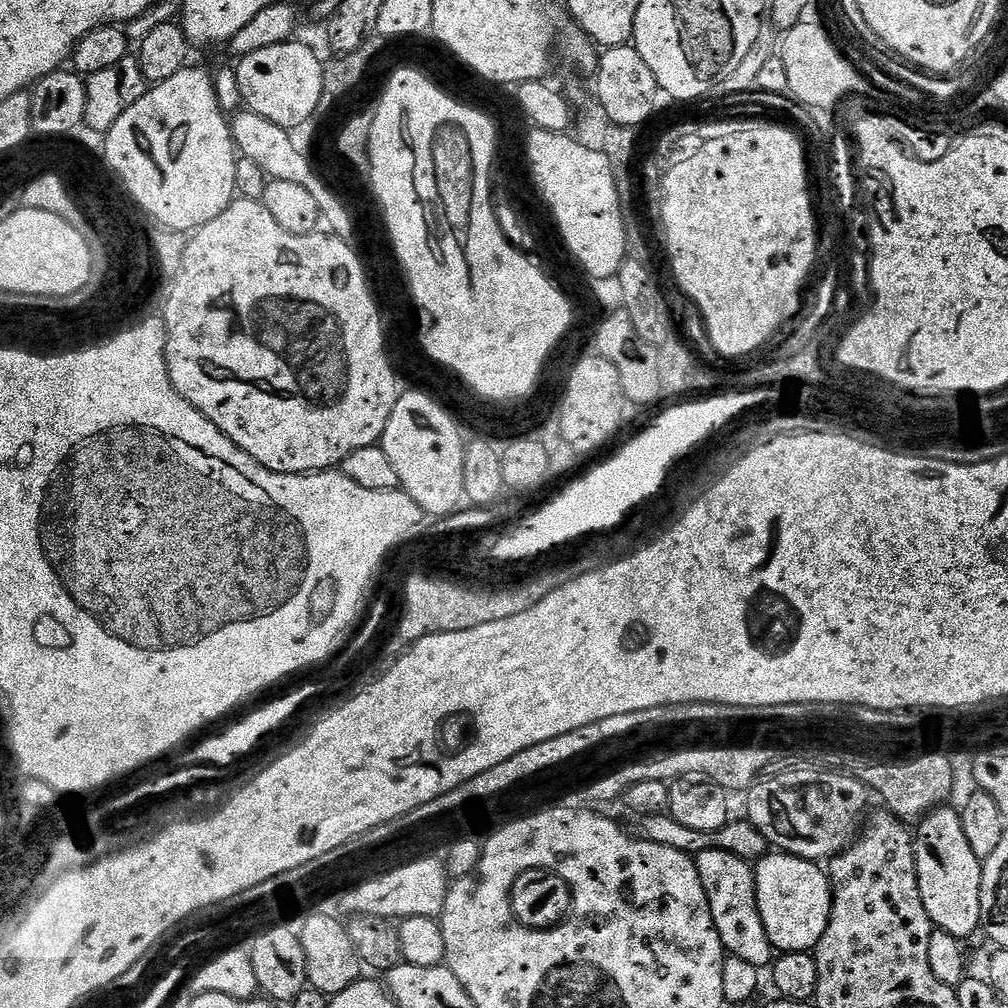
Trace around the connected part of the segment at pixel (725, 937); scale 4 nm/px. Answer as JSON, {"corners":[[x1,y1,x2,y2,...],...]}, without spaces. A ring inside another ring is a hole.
{"corners":[[706,850,697,854,694,859,725,953,742,958,742,962,750,962,750,966,755,968,767,969,774,959,774,949,766,934,766,926,762,926,762,914,758,912,753,865,722,850]]}

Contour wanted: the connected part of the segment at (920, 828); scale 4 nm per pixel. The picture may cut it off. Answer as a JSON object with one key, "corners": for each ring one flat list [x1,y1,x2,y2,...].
{"corners":[[939,806,915,825,916,873,918,890,922,894,922,906,930,914,933,925,946,934,954,934,967,941,981,927,982,874,984,865,977,858,966,840,956,808]]}

